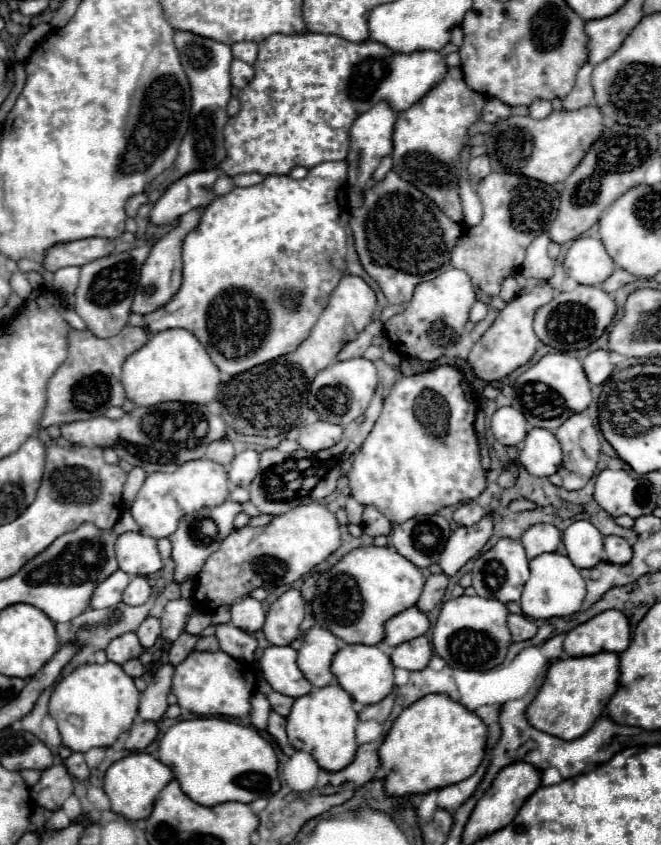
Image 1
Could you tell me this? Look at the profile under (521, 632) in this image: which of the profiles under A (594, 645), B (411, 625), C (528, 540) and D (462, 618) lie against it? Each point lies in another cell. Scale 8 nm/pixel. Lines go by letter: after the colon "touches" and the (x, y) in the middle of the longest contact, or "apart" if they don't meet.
A: apart
B: apart
C: apart
D: touches (508, 628)

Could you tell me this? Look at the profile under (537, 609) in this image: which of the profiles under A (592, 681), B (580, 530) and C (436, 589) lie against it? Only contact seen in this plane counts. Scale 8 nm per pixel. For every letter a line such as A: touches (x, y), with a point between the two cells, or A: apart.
A: apart
B: touches (572, 562)
C: apart

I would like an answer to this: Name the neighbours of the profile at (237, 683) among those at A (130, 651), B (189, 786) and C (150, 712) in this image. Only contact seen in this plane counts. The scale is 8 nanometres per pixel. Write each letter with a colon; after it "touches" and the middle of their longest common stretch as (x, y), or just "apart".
A: apart
B: touches (220, 716)
C: touches (171, 679)

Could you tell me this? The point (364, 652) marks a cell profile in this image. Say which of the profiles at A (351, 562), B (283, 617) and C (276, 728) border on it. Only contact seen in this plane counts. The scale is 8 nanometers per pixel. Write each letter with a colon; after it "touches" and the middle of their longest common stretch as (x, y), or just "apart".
A: touches (364, 643)
B: apart
C: apart

